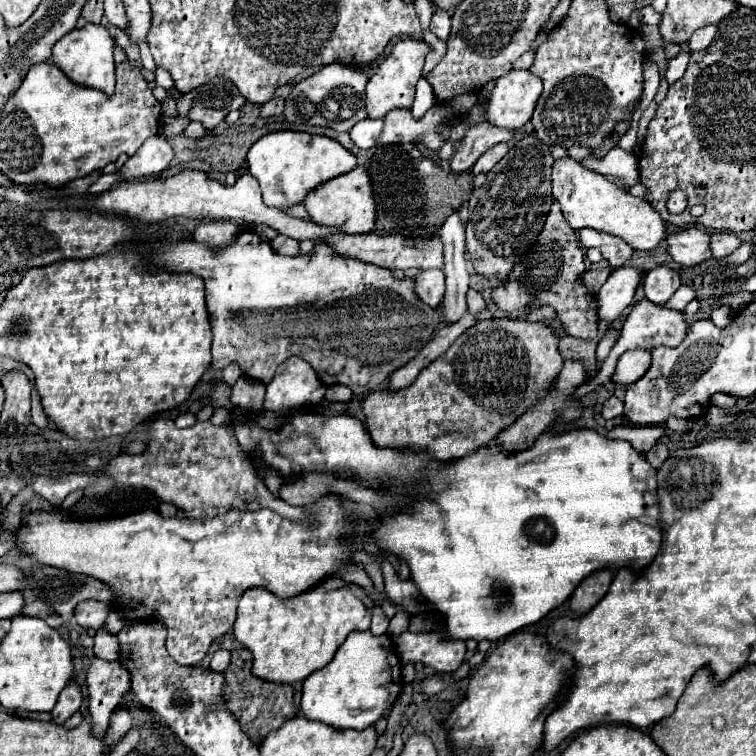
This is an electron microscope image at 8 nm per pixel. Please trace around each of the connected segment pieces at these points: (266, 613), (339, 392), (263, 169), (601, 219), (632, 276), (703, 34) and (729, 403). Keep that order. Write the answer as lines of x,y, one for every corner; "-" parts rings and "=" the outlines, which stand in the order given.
340,577
325,579
321,585
317,585
311,591
305,591
303,595
291,597
291,599
277,599
273,593
269,593
263,587
255,587
243,593
239,601
237,621
235,621
235,639
247,647
253,655
253,675
263,681
273,683
301,683
307,675
311,675
317,669
323,669
333,655
337,653
339,645
347,639
351,631
367,631
371,624
371,599
367,597
367,607
363,603
365,591
354,583
346,582
=
333,385
333,387
327,387
327,393
325,393
325,399
327,399
329,403
335,403
335,401
347,403
351,397
353,397
353,393
351,393
351,389
345,387
345,385
=
277,131
261,137
247,153
249,173
259,181
263,191
263,203
275,209
287,209
303,203
307,193
315,187
345,175
357,165
353,153
341,147
329,137
297,133
297,131
=
557,159
553,165
553,197
561,203
563,215
573,229
591,227
601,233
617,235
633,249
651,251
667,235
667,225
661,215
643,199
631,197
625,189
615,187
607,177
585,169
575,159
=
631,265
615,269
597,293
597,315
607,323
617,319
633,303
633,295
645,275
647,271
=
709,25
709,27
703,27
703,29
695,31
695,33
691,35
691,39
689,39
689,47
691,47
691,51
707,49
707,47
709,47
709,43
713,41
715,33
717,33
717,27
713,27
713,25
=
715,393
713,395
713,399
711,399
711,405
715,405
715,407
719,407
719,409
723,409
723,411
727,411
727,409
731,409
731,407
735,407
735,397
731,397
731,395
725,395
725,393

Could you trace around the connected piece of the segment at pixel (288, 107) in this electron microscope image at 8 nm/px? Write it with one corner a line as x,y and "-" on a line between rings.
327,65
317,73
297,81
285,97
283,117
291,125
319,125
335,131
351,131
351,127
367,117
365,113
365,85
369,77
363,71
345,65

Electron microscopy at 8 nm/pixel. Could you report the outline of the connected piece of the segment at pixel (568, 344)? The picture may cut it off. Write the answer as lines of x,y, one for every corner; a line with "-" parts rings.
565,335
565,337
561,337
561,341
559,341
559,353
565,359
581,359
585,365
587,365
587,369
589,369
589,373
593,375
595,373
595,349
597,349
597,339
575,339
575,337
569,337
569,335

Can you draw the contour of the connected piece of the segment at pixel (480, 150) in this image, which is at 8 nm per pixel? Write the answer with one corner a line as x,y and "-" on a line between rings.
483,121
477,123
473,127
467,129
459,149
455,151
455,155
451,157
451,169
453,171
469,171
475,161
493,145
503,143
503,141
511,141
513,139
513,131
509,129
501,129
501,127
493,127
491,123

